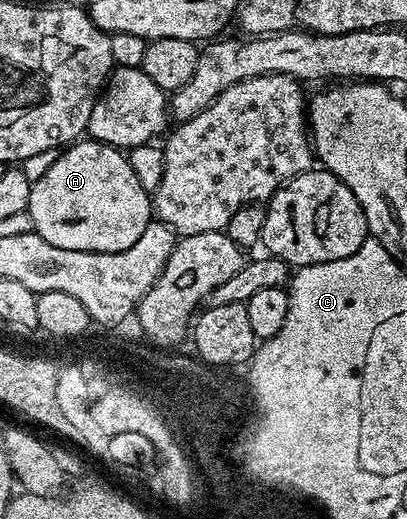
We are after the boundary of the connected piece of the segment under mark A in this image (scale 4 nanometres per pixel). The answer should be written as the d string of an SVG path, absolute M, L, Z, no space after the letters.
M91 139L77 140L61 153L64 154L32 183L30 203L26 211L35 233L46 239L46 243L54 243L54 247L66 247L66 251L113 253L134 247L142 231L146 231L148 222L153 220L154 205L142 183L138 183L138 175L134 175L127 156L115 145Z

